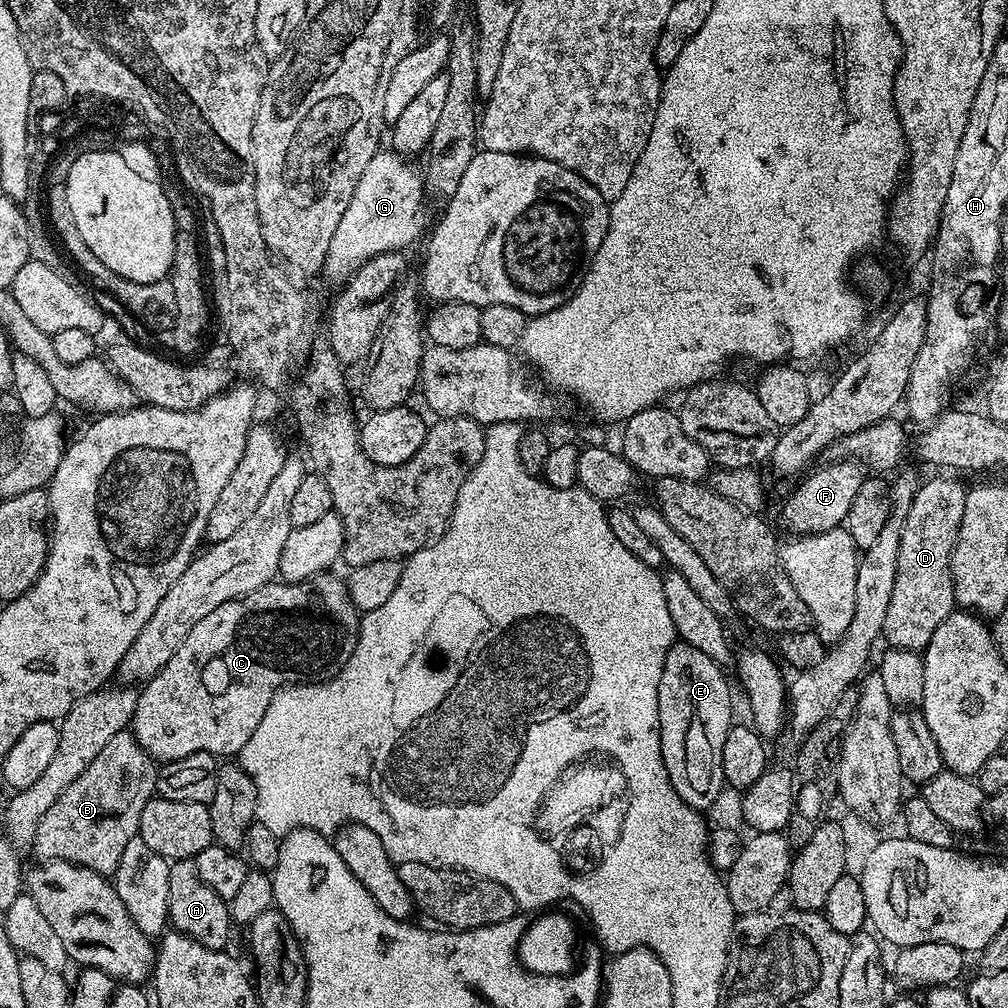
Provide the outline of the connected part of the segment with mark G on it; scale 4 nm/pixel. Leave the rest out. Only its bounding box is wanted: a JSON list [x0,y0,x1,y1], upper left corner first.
[322,151,426,286]

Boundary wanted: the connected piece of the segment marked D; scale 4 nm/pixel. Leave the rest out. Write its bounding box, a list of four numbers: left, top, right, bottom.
[883,474,968,653]

